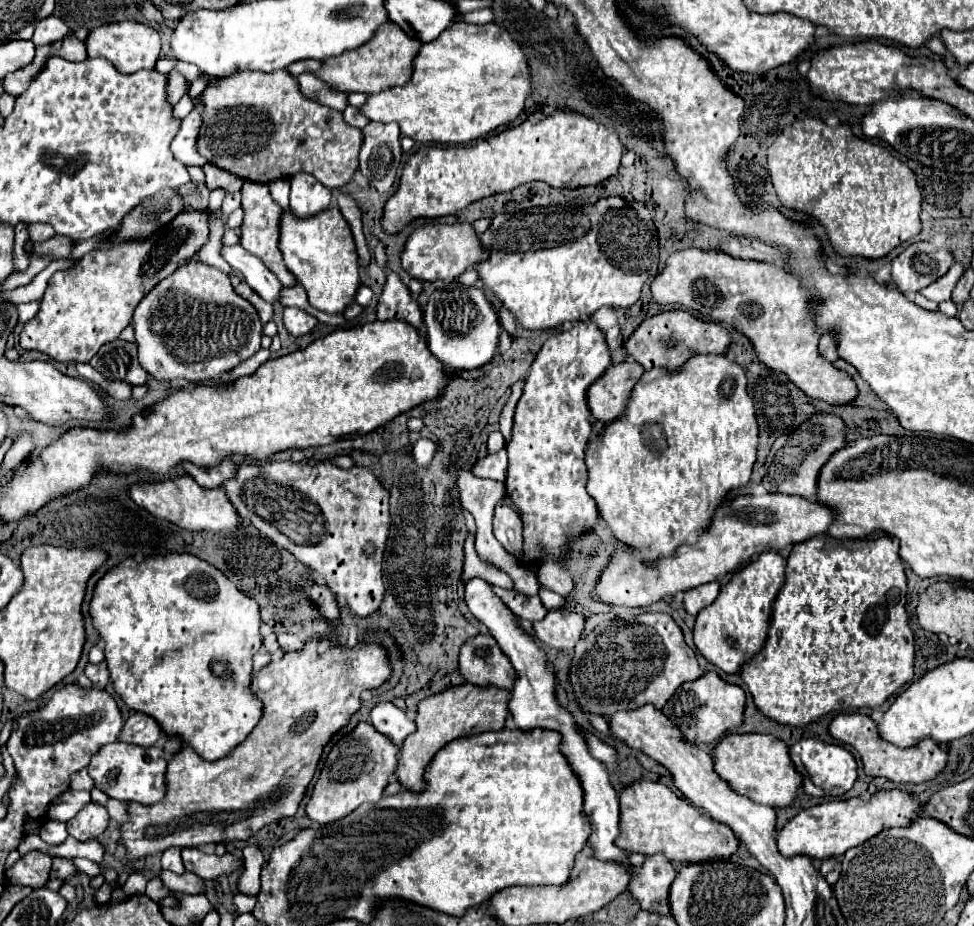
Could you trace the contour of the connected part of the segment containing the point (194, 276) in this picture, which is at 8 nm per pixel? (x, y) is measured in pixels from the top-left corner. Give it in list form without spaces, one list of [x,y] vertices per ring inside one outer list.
[[[200,261],[178,267],[142,299],[132,319],[142,367],[158,381],[216,379],[260,349],[262,323],[246,299],[234,293],[230,277]]]

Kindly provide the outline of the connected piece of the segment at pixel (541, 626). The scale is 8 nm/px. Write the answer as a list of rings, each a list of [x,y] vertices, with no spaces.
[[[552,609],[542,621],[532,623],[536,637],[554,649],[572,649],[584,629],[584,615],[570,609]]]

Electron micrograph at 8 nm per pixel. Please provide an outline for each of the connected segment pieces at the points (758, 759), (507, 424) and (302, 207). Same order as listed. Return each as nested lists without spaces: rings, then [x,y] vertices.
[[[730,733],[722,741],[718,741],[718,745],[714,747],[714,771],[718,771],[718,775],[726,779],[726,783],[730,783],[730,787],[734,787],[738,795],[746,795],[752,801],[770,807],[790,805],[802,785],[802,779],[790,763],[788,747],[772,735],[760,733]]]
[[[518,381],[514,387],[512,387],[512,395],[508,399],[508,403],[504,405],[502,413],[500,413],[500,433],[504,435],[506,441],[510,441],[510,435],[512,435],[512,425],[514,425],[514,409],[516,409],[516,403],[522,395],[522,389],[524,389],[524,381]]]
[[[298,173],[290,179],[290,209],[296,217],[312,217],[330,205],[332,193],[328,187],[318,183],[310,173]]]

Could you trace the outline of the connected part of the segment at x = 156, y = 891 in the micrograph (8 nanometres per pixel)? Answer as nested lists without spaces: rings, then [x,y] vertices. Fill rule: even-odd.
[[[154,877],[154,879],[150,879],[150,881],[148,881],[146,895],[148,895],[150,899],[154,899],[154,901],[160,901],[160,899],[168,897],[168,895],[170,895],[170,891],[166,891],[166,887],[160,883],[160,879],[158,879],[158,877]]]

